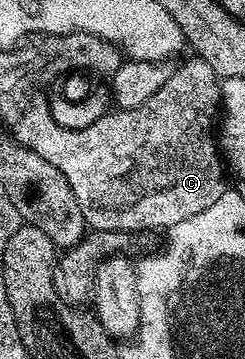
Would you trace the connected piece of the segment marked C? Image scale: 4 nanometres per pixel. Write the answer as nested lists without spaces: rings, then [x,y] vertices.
[[[190,56],[190,59],[179,70],[177,67],[171,73],[169,80],[159,88],[156,96],[152,96],[146,101],[146,105],[135,110],[115,109],[113,112],[106,113],[100,120],[96,120],[96,124],[92,124],[83,130],[60,128],[56,124],[56,120],[52,120],[49,101],[45,97],[43,99],[38,98],[31,106],[29,103],[25,107],[22,120],[16,126],[16,130],[18,130],[16,131],[16,137],[22,145],[27,146],[32,152],[36,152],[36,156],[44,156],[48,163],[58,168],[64,174],[68,184],[71,185],[72,192],[75,193],[80,208],[83,210],[87,223],[93,229],[124,230],[127,232],[135,232],[134,230],[158,230],[161,226],[169,228],[180,224],[180,220],[188,220],[188,216],[196,216],[196,212],[204,212],[204,208],[209,208],[211,204],[216,204],[216,200],[220,200],[220,196],[225,194],[228,189],[228,174],[224,169],[224,158],[220,153],[219,143],[216,141],[216,119],[220,114],[221,100],[222,88],[218,73],[203,58]]]

